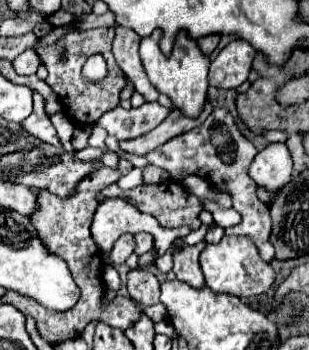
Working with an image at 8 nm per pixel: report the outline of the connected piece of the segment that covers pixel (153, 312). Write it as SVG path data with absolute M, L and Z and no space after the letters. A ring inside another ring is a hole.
M162 303L145 307L143 308L143 312L145 312L154 323L158 323L167 318L167 310Z

